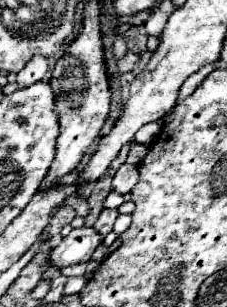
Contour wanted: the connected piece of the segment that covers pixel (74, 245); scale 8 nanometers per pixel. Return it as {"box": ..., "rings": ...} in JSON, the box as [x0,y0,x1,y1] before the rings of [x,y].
{"box":[50,227,102,269],"rings":[[[92,227],[72,229],[70,235],[66,235],[60,241],[60,245],[52,249],[50,263],[58,269],[74,263],[86,263],[92,259],[92,253],[100,243],[102,243],[102,235]]]}

